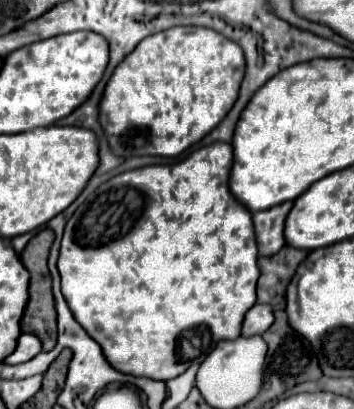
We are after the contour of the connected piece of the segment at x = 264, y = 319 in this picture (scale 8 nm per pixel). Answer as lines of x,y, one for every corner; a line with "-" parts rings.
255,304
255,306
245,314
243,328
241,328
241,336
249,338
249,336
263,334
271,324
273,324
271,306
267,306
267,304

